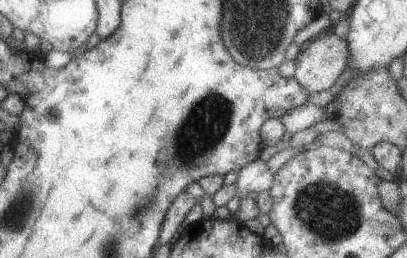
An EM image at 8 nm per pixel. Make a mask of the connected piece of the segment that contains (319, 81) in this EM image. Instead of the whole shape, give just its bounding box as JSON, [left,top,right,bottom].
[294,33,350,92]

